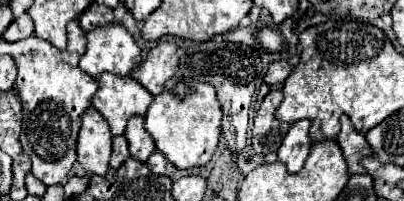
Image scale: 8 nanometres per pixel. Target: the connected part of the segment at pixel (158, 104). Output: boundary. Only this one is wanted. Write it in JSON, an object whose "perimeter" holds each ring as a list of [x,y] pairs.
{"perimeter":[[[171,78],[149,106],[145,130],[155,140],[157,150],[175,168],[205,166],[221,138],[221,106],[217,102],[215,88],[193,78]]]}

